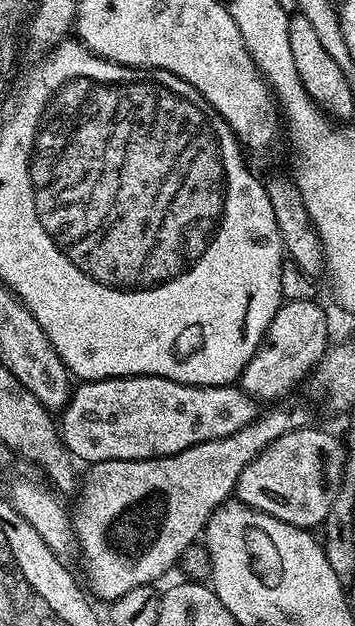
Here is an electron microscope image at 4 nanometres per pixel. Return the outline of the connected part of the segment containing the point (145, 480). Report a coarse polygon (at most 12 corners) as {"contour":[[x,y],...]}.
{"contour":[[303,408],[90,465],[73,508],[104,602],[155,584]]}

